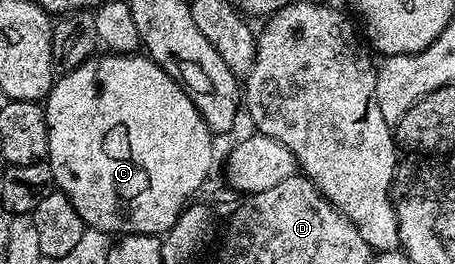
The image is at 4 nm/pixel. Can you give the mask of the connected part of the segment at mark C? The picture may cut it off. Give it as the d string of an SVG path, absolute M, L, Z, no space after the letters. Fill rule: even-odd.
M97 53L92 59L83 61L74 71L66 71L54 82L43 103L45 120L49 126L49 154L47 162L56 190L63 192L75 205L75 213L83 220L86 228L106 233L121 235L155 235L164 236L175 225L175 221L185 210L187 204L200 192L201 186L210 178L209 170L213 167L213 139L209 127L203 121L199 109L187 97L184 87L180 87L158 63L153 62L144 53Z

